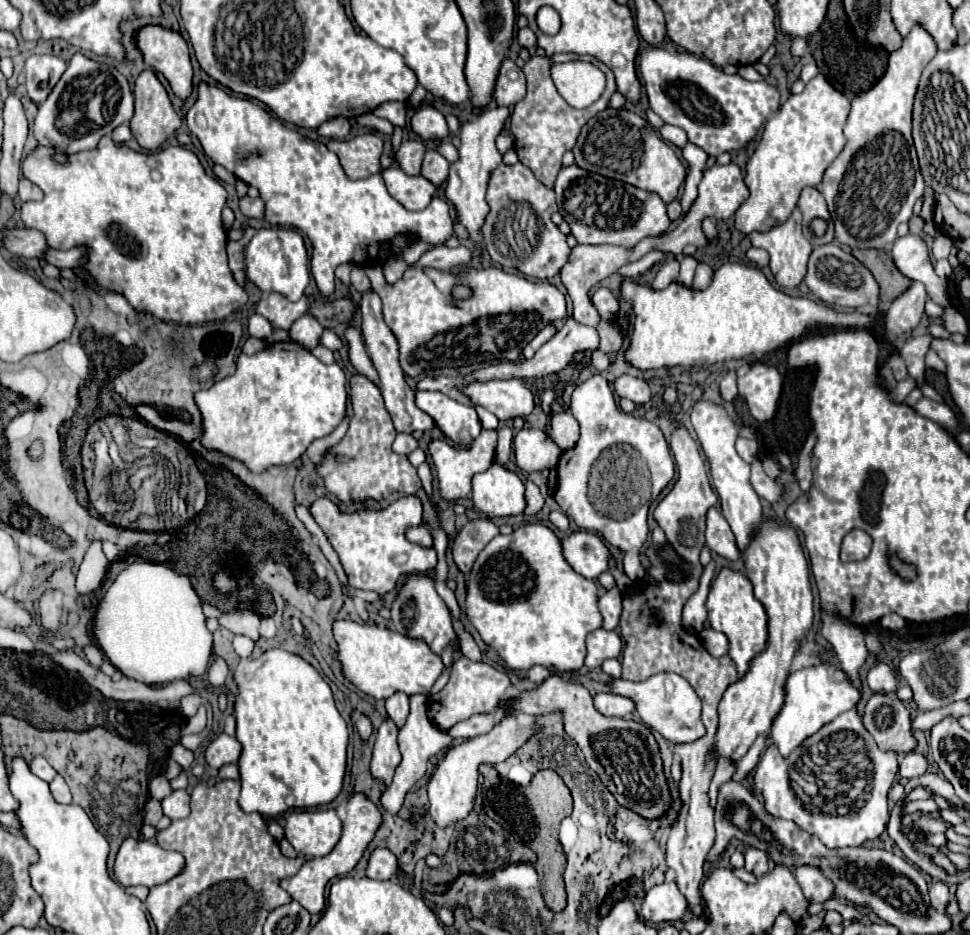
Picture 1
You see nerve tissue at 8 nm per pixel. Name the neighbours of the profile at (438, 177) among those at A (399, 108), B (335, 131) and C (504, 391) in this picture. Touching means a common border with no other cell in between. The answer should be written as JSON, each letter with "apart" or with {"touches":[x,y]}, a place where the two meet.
{"A":"apart","B":"apart","C":"apart"}

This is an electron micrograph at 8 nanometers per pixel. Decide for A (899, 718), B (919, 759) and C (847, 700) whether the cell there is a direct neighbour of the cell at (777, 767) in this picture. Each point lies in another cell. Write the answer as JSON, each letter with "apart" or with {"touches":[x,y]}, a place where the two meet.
{"A":{"touches":[874,739]},"B":{"touches":[898,768]},"C":{"touches":[809,735]}}

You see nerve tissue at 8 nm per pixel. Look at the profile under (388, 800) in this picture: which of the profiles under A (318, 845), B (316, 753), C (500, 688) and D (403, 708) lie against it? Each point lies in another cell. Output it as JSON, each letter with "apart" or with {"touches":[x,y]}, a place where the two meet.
{"A":"apart","B":"apart","C":{"touches":[426,709]},"D":{"touches":[408,715]}}

